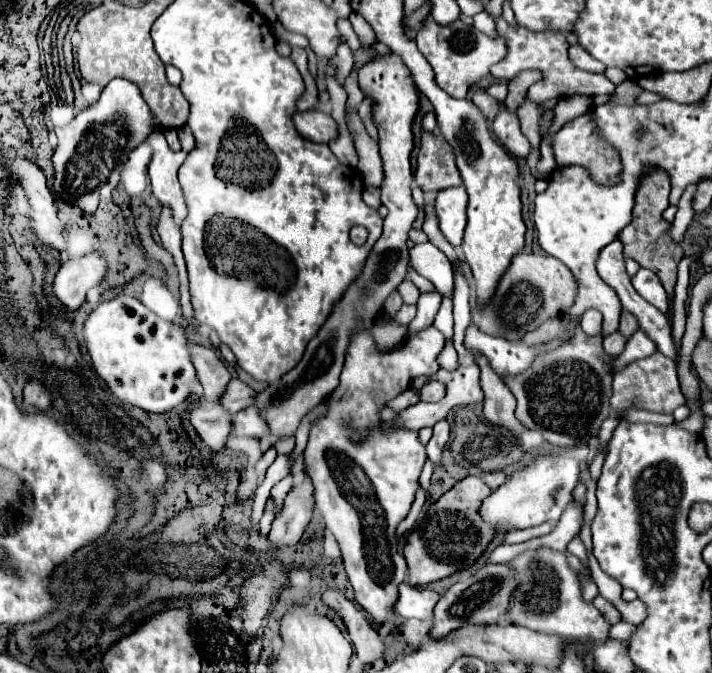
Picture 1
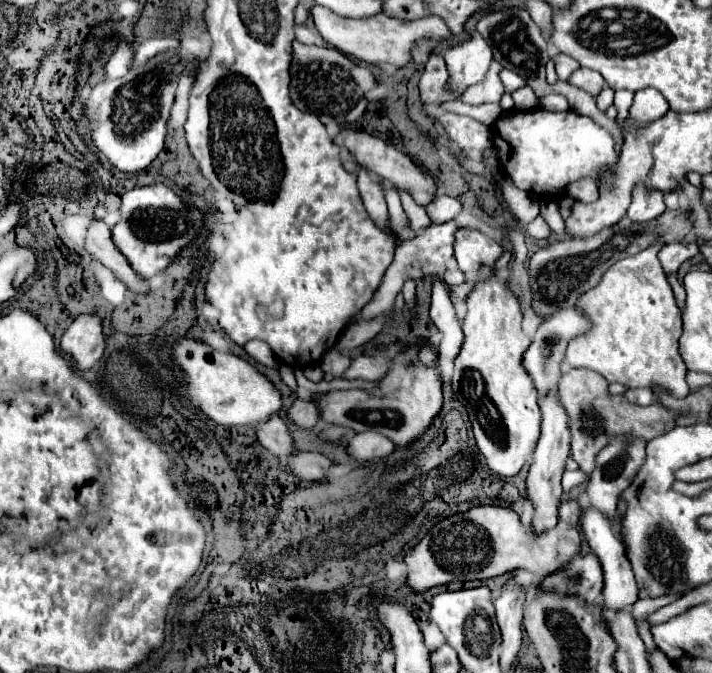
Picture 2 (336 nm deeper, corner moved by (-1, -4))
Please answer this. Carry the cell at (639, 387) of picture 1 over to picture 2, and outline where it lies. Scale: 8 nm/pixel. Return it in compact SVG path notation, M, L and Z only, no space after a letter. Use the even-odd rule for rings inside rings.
M642 387L642 389L630 389L630 391L626 391L624 393L626 395L626 399L630 401L630 403L636 403L636 405L652 405L654 403L654 395L652 395L652 391L650 389L646 389L646 387Z

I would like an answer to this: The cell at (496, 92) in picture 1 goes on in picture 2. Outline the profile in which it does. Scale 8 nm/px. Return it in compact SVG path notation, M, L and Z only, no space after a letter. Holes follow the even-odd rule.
M502 69L502 71L500 71L500 79L502 79L502 83L504 83L504 87L506 87L508 93L512 93L512 91L516 91L518 87L526 85L526 81L524 81L518 73L514 73L514 71L510 71L510 69Z

